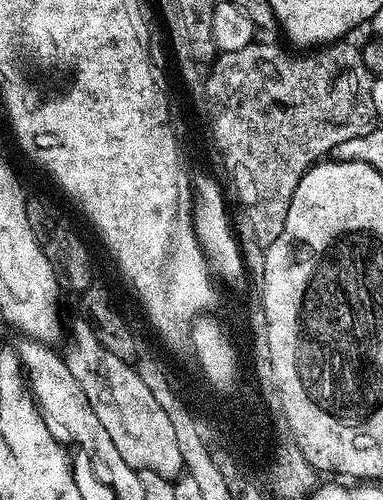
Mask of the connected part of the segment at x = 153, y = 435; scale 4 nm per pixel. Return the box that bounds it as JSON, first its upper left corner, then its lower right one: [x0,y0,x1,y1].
[69,322,184,478]

